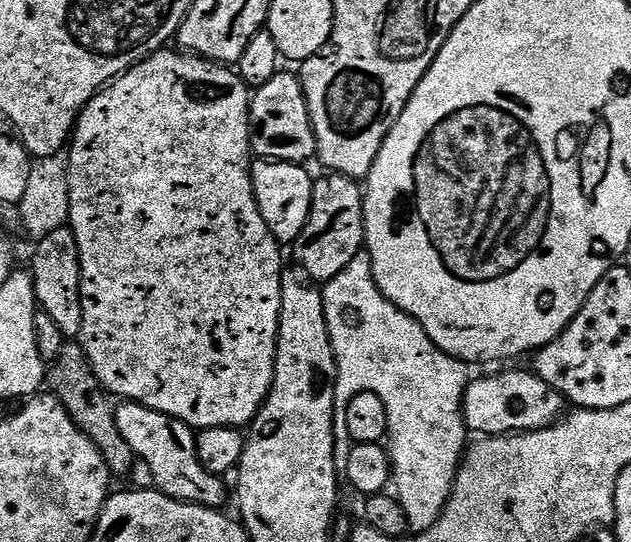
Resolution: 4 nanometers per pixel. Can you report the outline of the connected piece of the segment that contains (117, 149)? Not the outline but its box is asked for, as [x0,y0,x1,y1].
[68,48,282,432]

